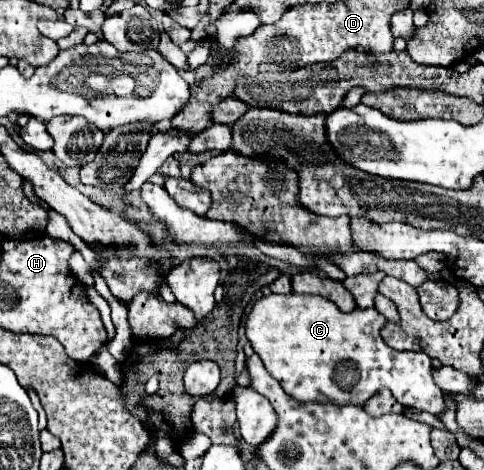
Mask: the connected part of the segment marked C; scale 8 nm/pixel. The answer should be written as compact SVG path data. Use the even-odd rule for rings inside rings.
M290 293L290 295L266 295L262 299L258 299L246 319L246 337L252 345L252 349L260 355L264 367L268 369L268 373L280 381L280 385L284 387L284 391L288 395L292 395L296 401L302 401L302 403L308 403L308 401L316 401L316 403L336 403L336 405L348 405L348 403L356 403L356 405L364 405L380 387L390 387L390 391L395 399L402 405L402 407L412 407L418 409L418 411L428 411L432 415L440 415L446 411L446 401L442 397L442 391L436 387L436 383L432 381L432 365L430 365L430 359L426 359L424 353L414 353L414 351L396 351L392 347L388 347L382 337L380 337L380 329L384 327L386 319L384 315L380 315L374 307L370 309L354 309L352 313L342 313L332 301L324 299L324 297L318 297L318 295L300 295L300 293Z

